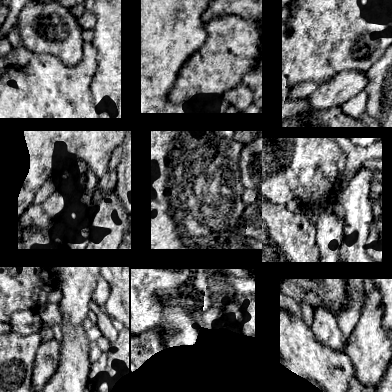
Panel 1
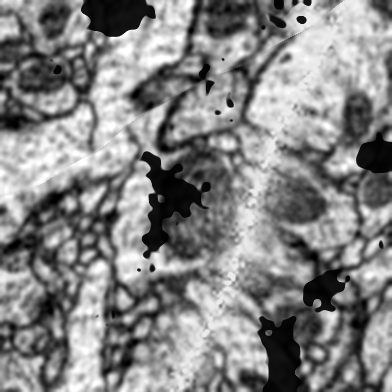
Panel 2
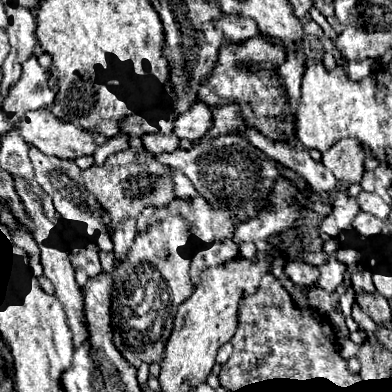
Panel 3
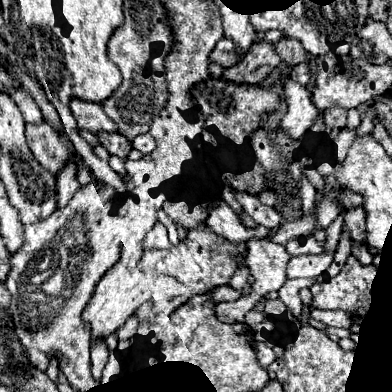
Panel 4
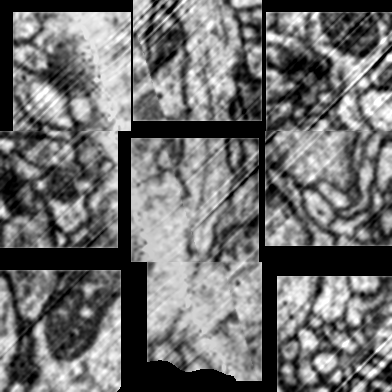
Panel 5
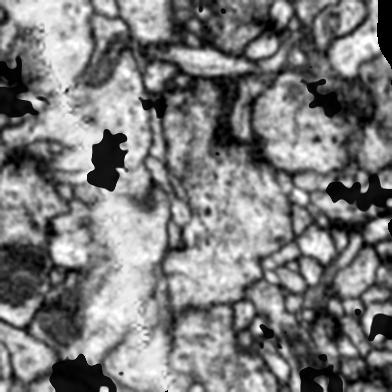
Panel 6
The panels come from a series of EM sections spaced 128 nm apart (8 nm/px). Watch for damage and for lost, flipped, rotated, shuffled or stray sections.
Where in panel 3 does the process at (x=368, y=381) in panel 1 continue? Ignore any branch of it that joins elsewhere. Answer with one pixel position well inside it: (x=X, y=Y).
(x=54, y=262)

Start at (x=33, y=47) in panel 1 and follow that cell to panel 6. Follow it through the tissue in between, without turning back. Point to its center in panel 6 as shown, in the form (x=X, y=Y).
(x=345, y=56)

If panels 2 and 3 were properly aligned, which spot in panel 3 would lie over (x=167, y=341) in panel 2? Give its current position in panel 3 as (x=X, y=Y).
(x=268, y=316)

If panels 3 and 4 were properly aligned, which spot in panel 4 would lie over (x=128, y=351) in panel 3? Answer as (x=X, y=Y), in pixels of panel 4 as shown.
(x=29, y=321)

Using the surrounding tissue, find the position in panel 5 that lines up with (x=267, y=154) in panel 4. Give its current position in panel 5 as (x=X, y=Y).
(x=306, y=145)

